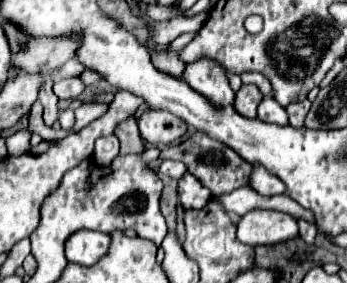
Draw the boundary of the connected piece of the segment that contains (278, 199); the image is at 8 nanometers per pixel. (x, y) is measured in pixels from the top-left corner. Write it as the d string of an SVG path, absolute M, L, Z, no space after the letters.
M246 186L246 188L234 190L232 194L218 196L218 200L226 206L228 212L234 212L238 216L242 216L250 210L280 210L280 212L292 214L294 218L304 218L306 222L314 224L314 214L310 214L310 210L298 206L286 194L282 194L282 196L262 196L256 190L252 190L250 186Z

